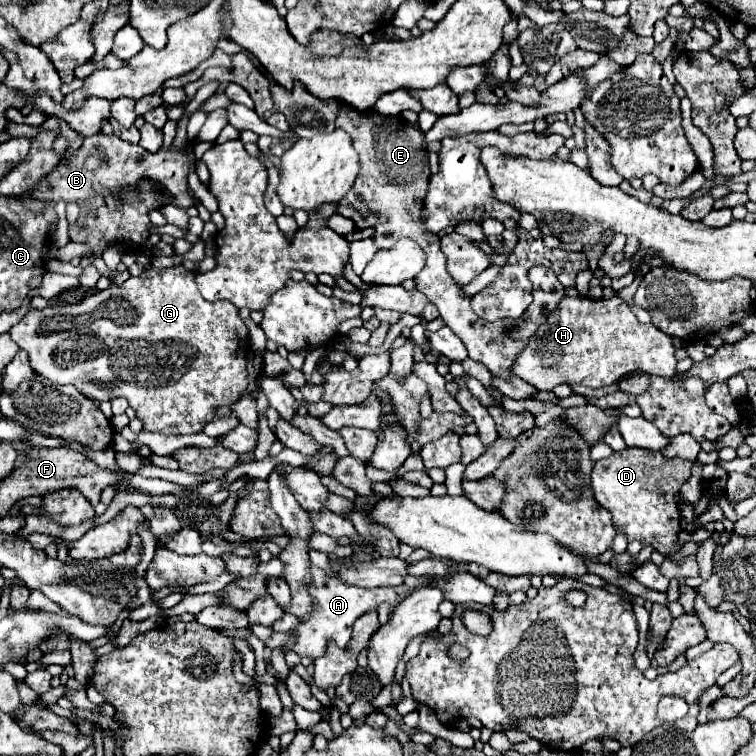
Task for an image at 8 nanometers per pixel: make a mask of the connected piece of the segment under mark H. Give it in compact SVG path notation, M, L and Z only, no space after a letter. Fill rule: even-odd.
M577 295L563 297L559 301L557 309L547 317L545 323L539 325L529 343L519 351L511 371L535 389L543 391L551 391L561 383L577 383L599 389L613 385L639 369L649 375L673 377L677 373L677 359L673 353L675 349L671 345L671 337L659 331L653 323L639 323L629 305L619 297L595 301L585 295ZM585 353L591 361L583 361Z

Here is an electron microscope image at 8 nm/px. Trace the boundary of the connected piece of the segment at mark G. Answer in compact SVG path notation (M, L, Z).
M183 265L167 267L167 269L149 269L137 277L129 277L123 285L111 285L105 291L93 293L79 303L73 305L49 305L45 309L31 309L15 327L11 327L13 341L29 353L29 361L35 373L61 383L61 385L75 385L83 395L93 401L105 401L113 397L125 397L129 405L137 411L137 419L141 419L143 429L149 433L165 433L165 435L193 435L199 433L209 421L213 421L217 409L221 405L233 403L247 387L247 327L239 317L239 309L231 301L207 301L201 297L199 289L195 287L195 273L187 271Z

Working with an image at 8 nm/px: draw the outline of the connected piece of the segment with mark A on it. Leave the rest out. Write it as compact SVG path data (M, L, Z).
M311 565L311 579L313 581L309 585L309 595L313 597L313 603L317 609L311 611L309 615L301 617L299 625L289 631L295 635L295 641L285 643L281 647L283 653L293 651L299 657L317 659L317 657L325 655L327 641L335 641L339 647L345 647L351 639L351 627L353 627L355 619L359 619L369 609L377 609L385 601L391 603L391 607L395 607L401 601L401 597L397 595L397 591L393 587L375 587L375 589L351 587L351 585L345 585L339 579L331 577L329 573L325 573L325 569L319 569L315 565Z

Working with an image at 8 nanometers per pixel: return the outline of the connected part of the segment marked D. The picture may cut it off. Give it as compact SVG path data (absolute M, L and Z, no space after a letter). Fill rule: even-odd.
M627 447L625 451L613 453L609 459L601 459L591 473L591 487L595 499L613 513L613 527L625 533L627 541L639 541L651 545L665 557L681 551L679 533L679 487L691 477L691 467L697 461L689 459L665 459L659 451L643 451L639 447Z

